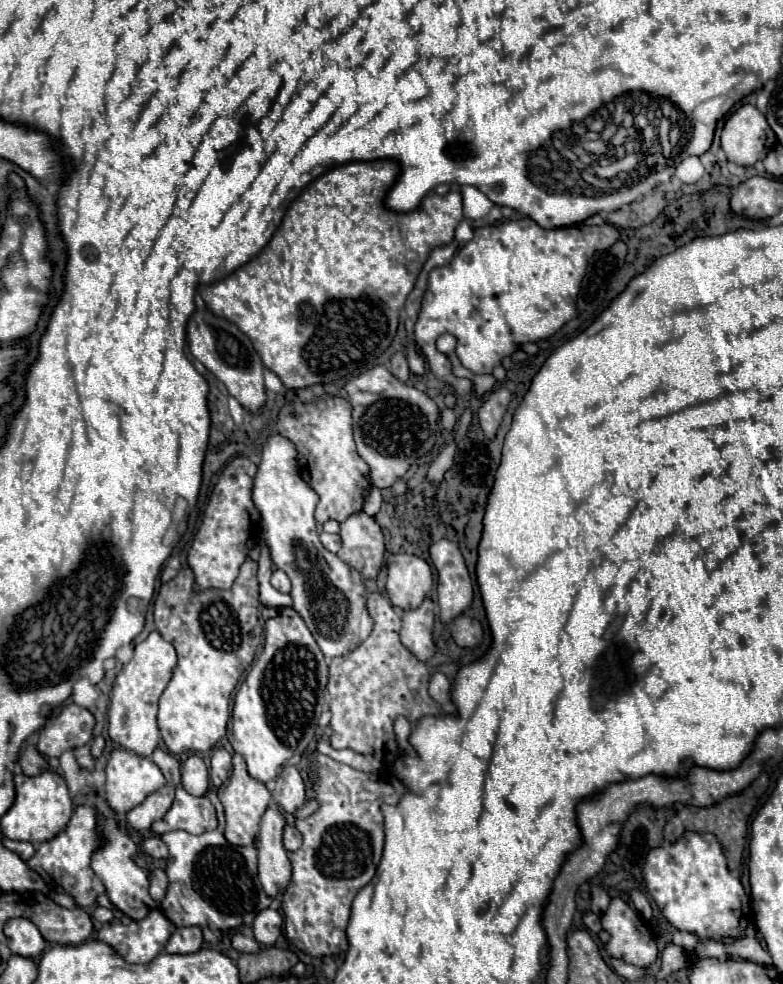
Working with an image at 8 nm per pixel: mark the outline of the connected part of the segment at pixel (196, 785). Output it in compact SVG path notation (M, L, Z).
M191 755L181 765L181 785L187 789L187 793L201 797L209 789L209 771L199 755Z

